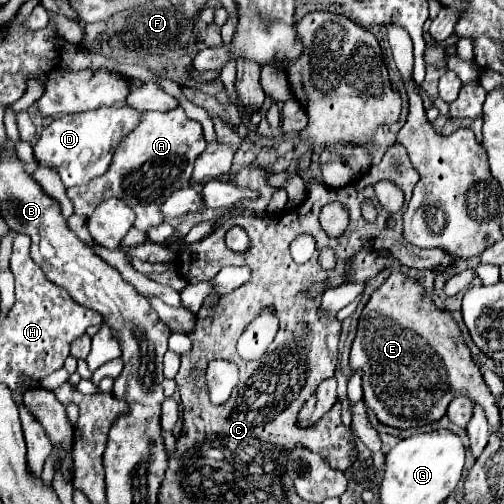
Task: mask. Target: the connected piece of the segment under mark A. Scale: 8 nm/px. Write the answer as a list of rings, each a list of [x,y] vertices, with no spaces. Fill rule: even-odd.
[[[176,107],[168,113],[144,113],[140,125],[120,141],[114,151],[112,165],[108,171],[88,185],[68,189],[68,197],[74,201],[74,213],[86,215],[96,209],[108,197],[120,197],[134,213],[136,213],[136,227],[140,231],[148,231],[148,227],[158,225],[164,221],[160,213],[160,205],[184,185],[190,183],[192,169],[196,157],[206,149],[202,125],[188,119],[182,107]]]

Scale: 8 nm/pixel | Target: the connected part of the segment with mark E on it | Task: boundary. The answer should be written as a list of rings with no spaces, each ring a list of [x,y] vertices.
[[[394,271],[370,297],[358,323],[350,365],[352,371],[362,369],[364,403],[382,425],[396,429],[424,427],[442,419],[448,403],[460,395],[478,403],[494,429],[500,425],[496,397],[484,383],[468,345],[448,339],[460,339],[458,323],[448,309],[438,309],[432,303],[418,279]]]

